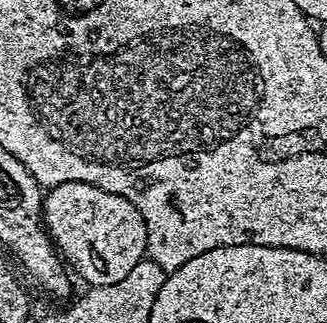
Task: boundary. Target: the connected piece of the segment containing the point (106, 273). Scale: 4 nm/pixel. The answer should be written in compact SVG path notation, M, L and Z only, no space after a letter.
M67 182L63 187L51 187L43 195L43 223L56 252L73 271L76 269L88 281L89 287L109 286L118 284L118 280L126 280L134 264L145 261L148 252L148 225L142 212L138 212L130 200L97 186L88 186L85 182Z

